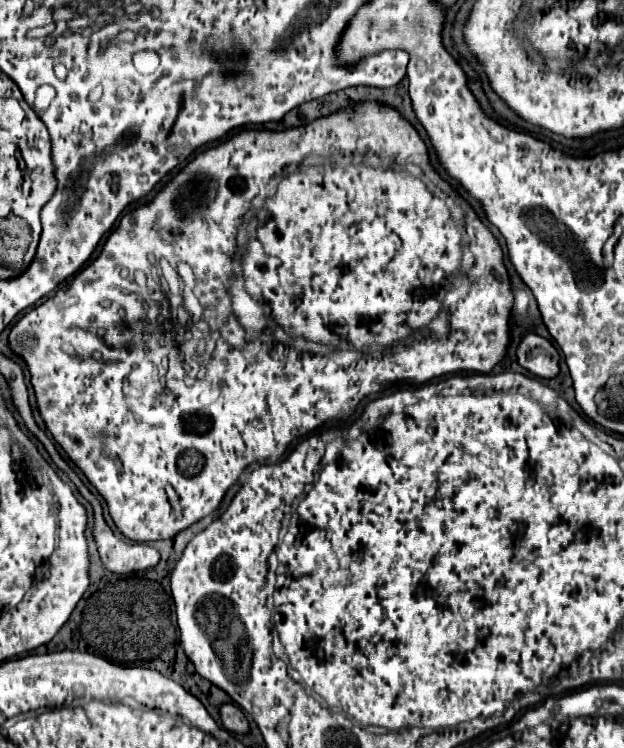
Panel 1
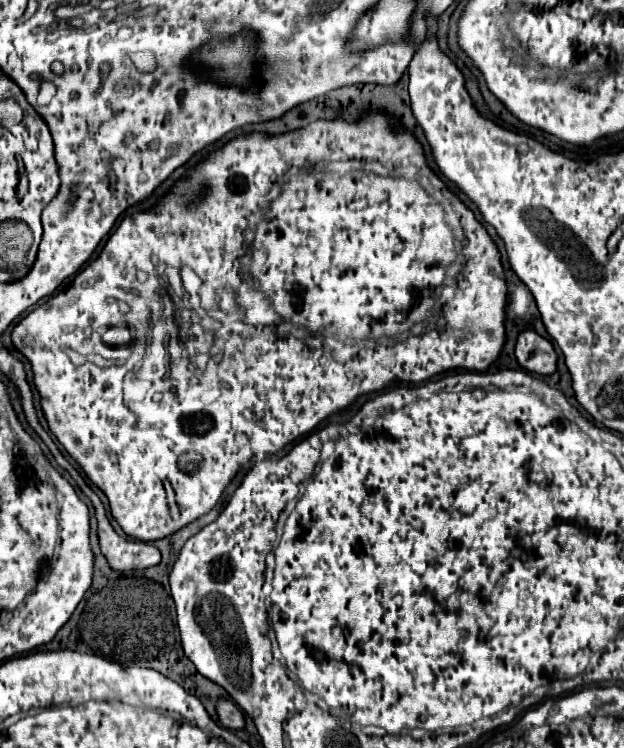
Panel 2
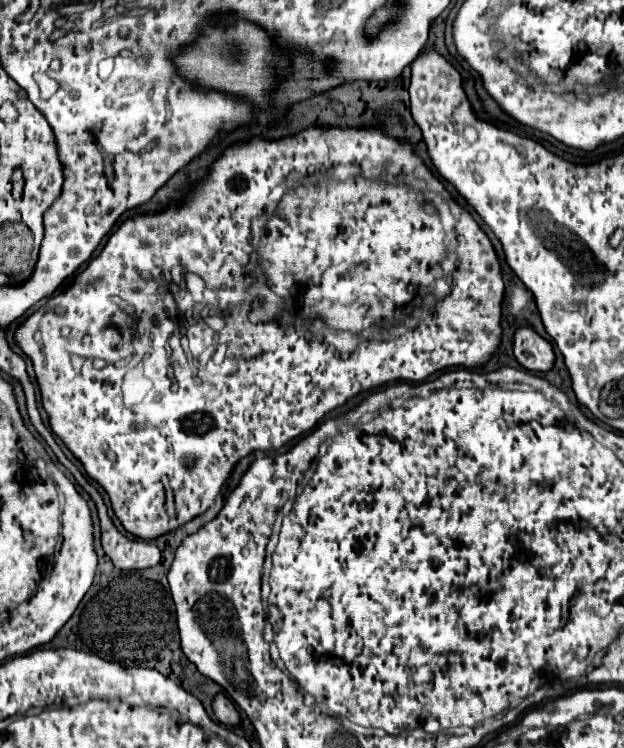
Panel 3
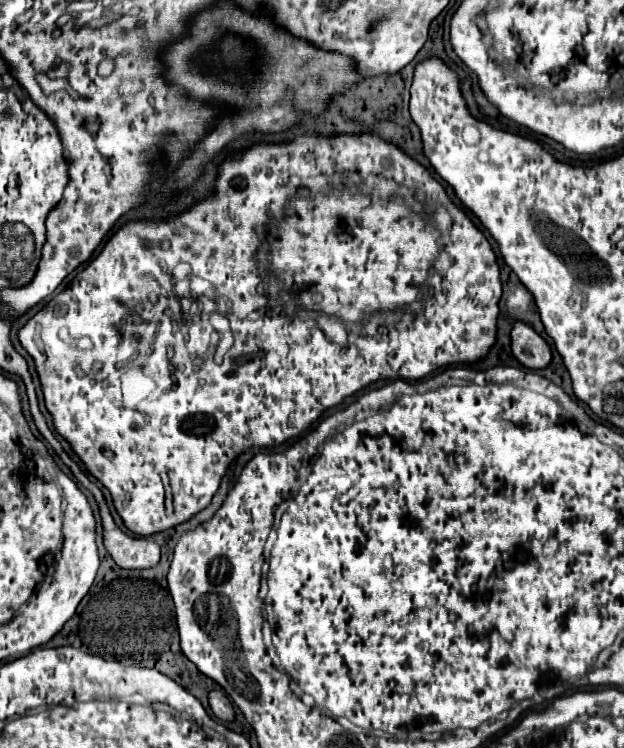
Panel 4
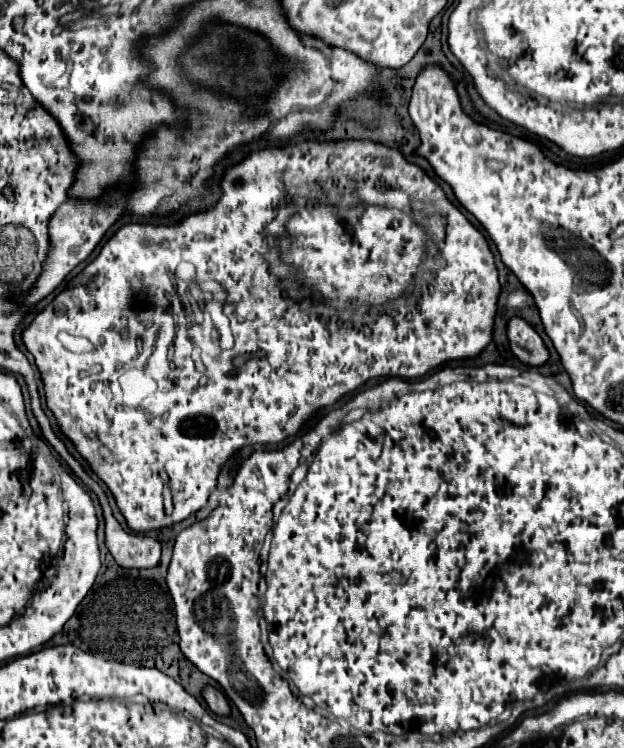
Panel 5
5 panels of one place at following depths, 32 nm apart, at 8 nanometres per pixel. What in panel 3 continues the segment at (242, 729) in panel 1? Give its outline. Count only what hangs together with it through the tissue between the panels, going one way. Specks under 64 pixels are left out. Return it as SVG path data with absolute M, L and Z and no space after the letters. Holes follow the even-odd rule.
M224 694L214 696L214 714L224 726L238 726L240 724L240 712L232 704L232 700L226 698Z

